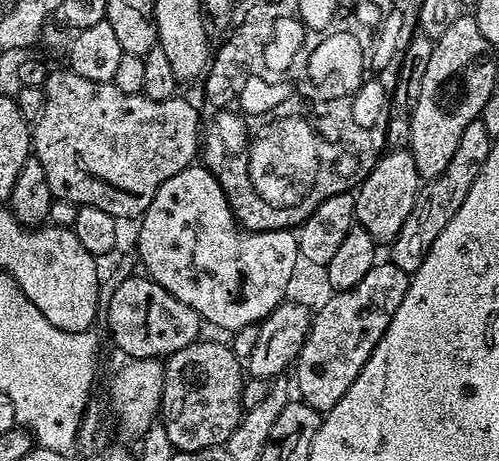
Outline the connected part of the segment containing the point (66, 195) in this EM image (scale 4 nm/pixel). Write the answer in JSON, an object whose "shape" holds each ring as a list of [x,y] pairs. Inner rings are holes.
{"shape":[[[71,69],[64,70],[50,70],[43,88],[43,109],[31,123],[31,151],[47,172],[54,200],[103,209],[103,213],[111,213],[119,221],[125,221],[128,215],[144,215],[159,185],[191,166],[196,155],[198,158],[197,130],[201,123],[196,109],[182,97],[151,101],[143,94],[123,93],[111,81],[96,83]]]}

